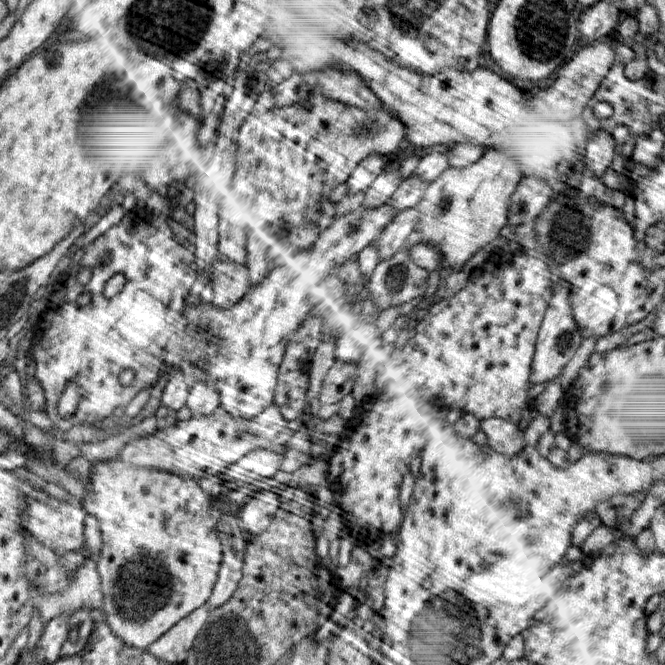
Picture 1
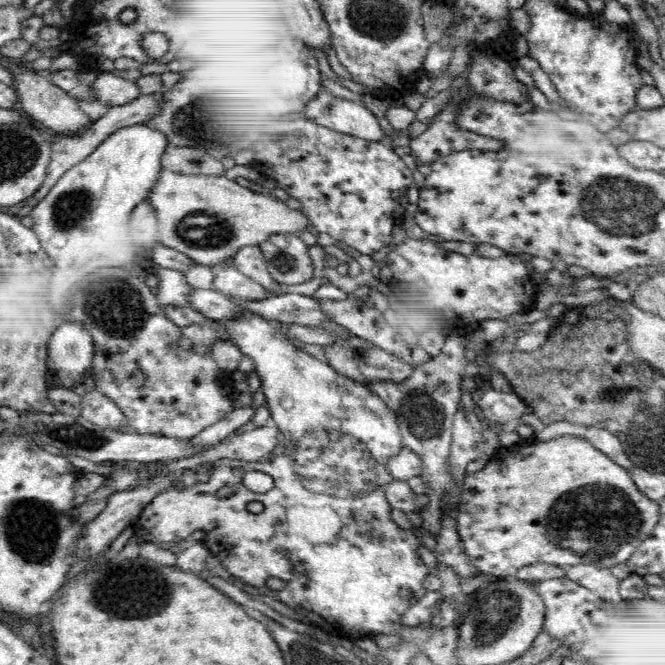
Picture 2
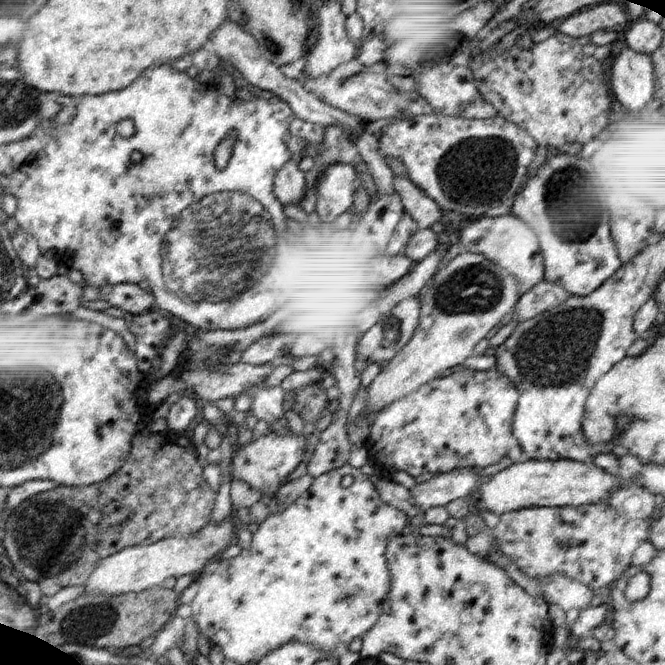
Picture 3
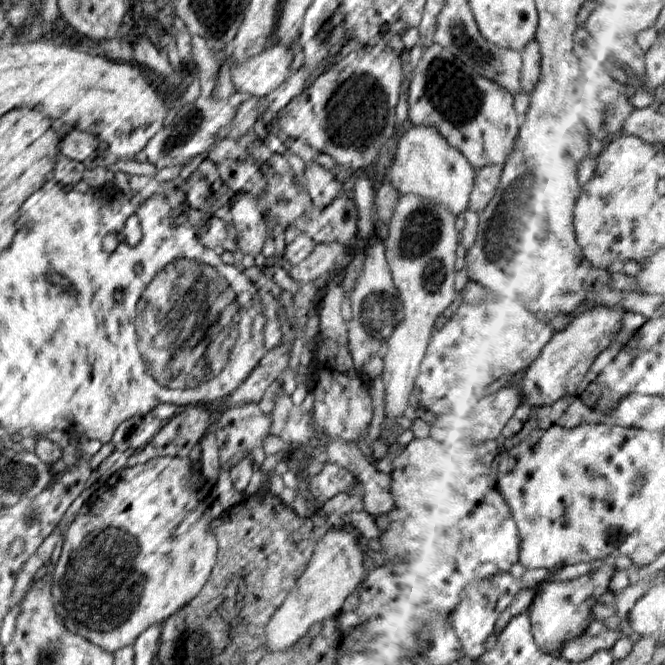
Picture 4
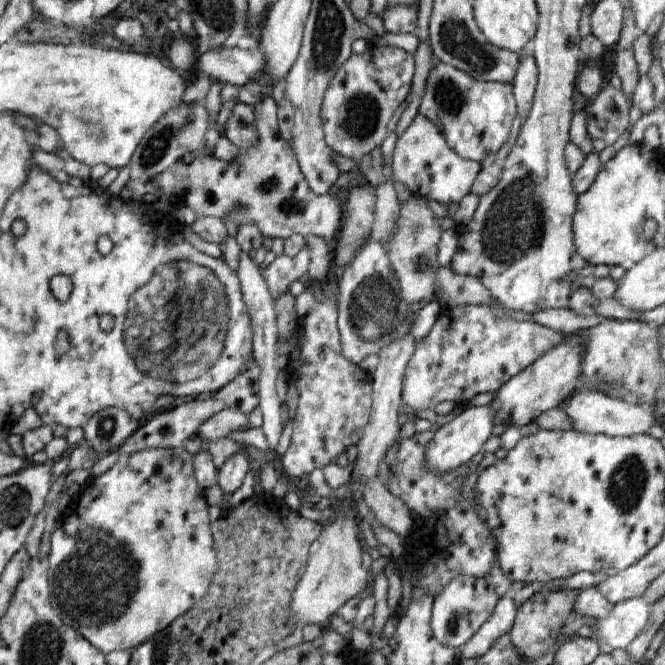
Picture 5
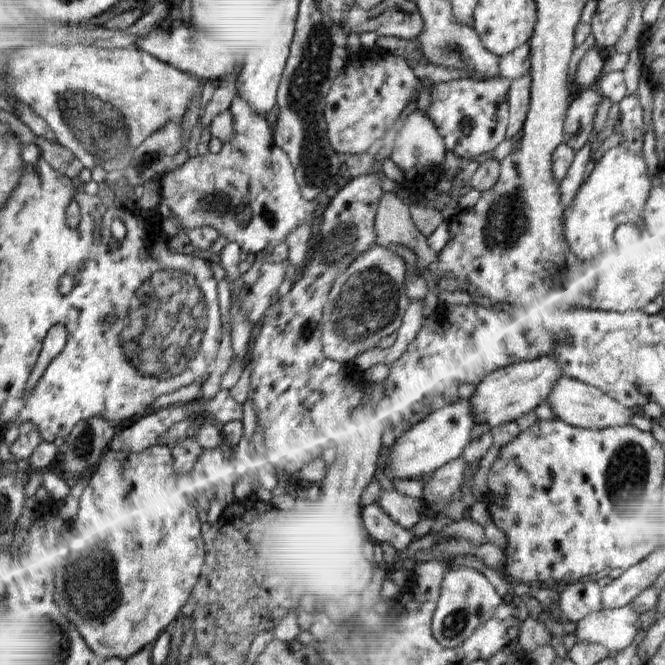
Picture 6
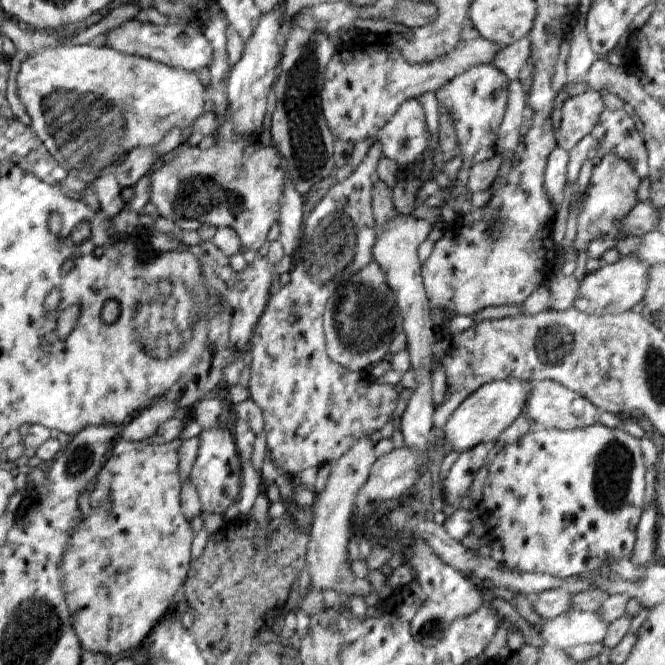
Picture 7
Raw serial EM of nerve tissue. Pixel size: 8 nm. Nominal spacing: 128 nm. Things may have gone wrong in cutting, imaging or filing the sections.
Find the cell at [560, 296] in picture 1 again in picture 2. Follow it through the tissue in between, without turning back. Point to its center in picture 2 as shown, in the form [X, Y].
[352, 118]

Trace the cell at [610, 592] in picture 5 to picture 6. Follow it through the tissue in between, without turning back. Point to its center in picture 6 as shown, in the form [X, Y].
[623, 590]

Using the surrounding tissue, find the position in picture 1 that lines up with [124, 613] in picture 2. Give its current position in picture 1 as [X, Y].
[73, 121]

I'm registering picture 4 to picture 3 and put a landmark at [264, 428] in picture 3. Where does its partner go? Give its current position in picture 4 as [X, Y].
[327, 449]

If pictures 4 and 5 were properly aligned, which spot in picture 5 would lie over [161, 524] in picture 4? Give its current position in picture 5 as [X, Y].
[161, 522]

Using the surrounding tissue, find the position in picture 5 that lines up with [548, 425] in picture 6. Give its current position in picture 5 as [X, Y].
[545, 432]

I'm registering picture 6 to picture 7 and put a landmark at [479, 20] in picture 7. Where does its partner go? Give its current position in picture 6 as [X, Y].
[479, 29]

